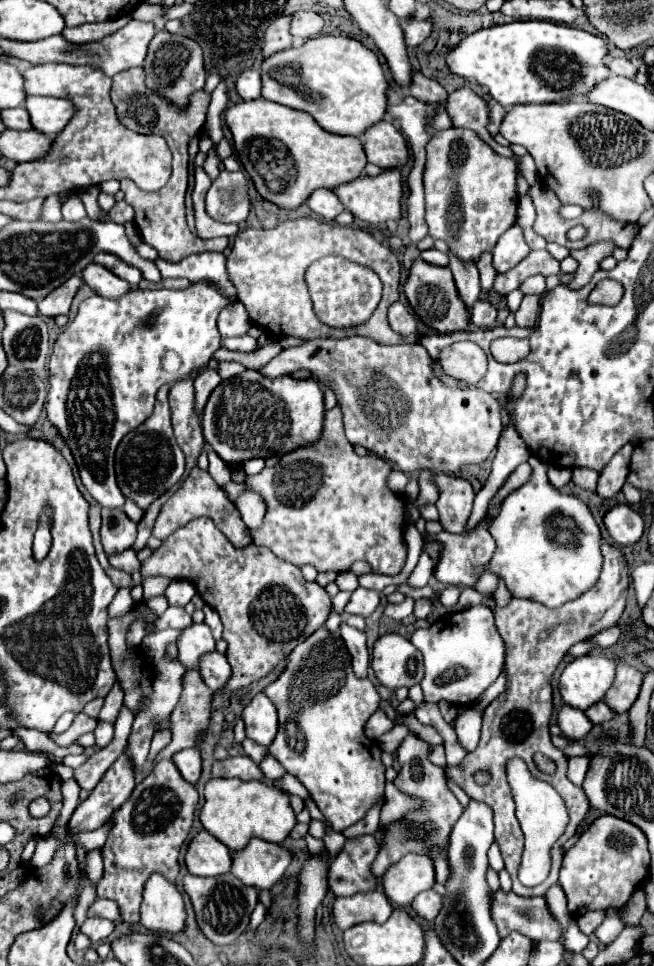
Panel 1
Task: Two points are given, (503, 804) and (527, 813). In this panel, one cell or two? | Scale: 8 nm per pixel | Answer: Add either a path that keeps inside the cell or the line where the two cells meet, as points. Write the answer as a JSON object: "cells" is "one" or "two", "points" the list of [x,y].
{"cells":"two","points":[[529,766],[521,758],[515,757],[507,763],[506,769],[507,779],[515,802],[515,813],[525,836],[525,846],[523,847],[519,867]]}

